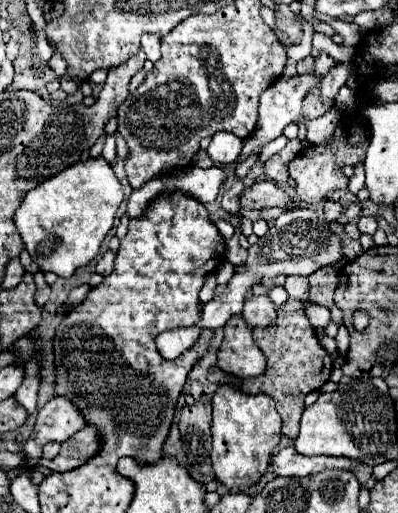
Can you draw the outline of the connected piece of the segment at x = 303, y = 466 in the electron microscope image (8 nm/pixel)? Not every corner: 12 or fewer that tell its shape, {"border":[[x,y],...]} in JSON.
{"border":[[294,446],[274,454],[276,476],[308,476],[328,468],[358,472],[360,462],[304,456]]}

